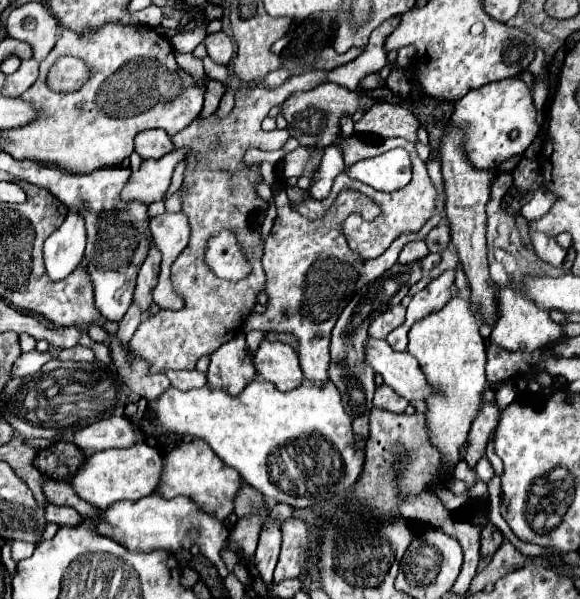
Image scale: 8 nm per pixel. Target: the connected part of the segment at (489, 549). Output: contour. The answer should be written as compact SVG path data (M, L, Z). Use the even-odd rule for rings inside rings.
M488 523L481 529L481 557L492 557L497 549L500 547L502 541L503 541L503 534L495 527L495 533L493 534L493 537L491 537L491 533L493 531L487 531L488 527L493 527L491 523Z

